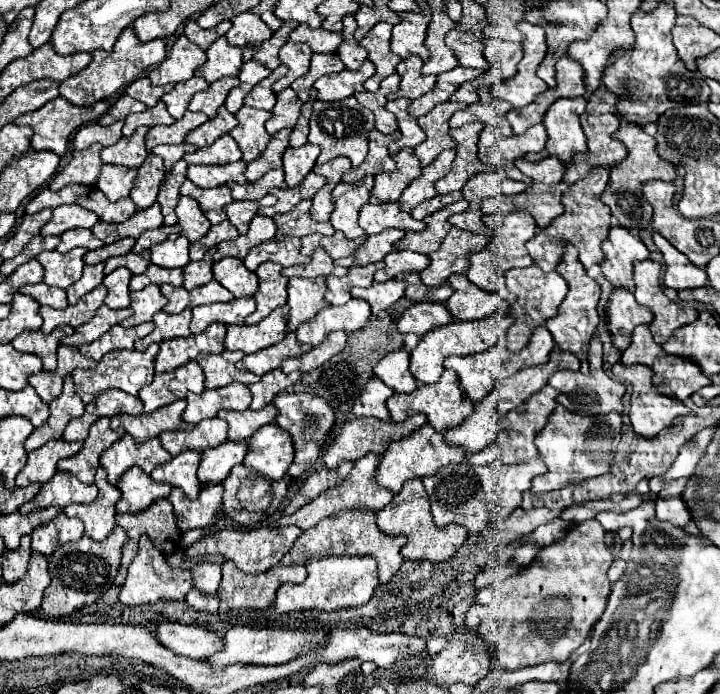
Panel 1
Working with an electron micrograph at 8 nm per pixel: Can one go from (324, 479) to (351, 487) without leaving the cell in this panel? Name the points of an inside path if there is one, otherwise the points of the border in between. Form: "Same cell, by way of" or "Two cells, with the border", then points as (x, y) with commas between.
Two cells, with the border (282, 515), (294, 514), (296, 510), (312, 502), (321, 493), (340, 485), (343, 480)

